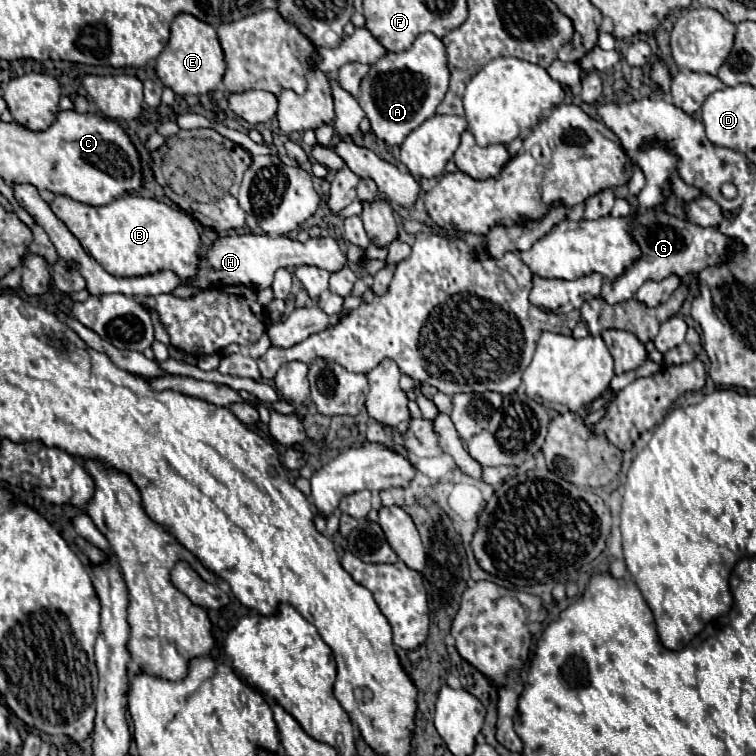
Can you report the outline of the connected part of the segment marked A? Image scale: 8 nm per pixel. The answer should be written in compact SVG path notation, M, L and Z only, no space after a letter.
M423 33L413 41L411 49L403 53L387 53L383 59L371 65L367 77L361 81L361 95L357 101L371 121L373 133L393 151L413 129L435 115L437 105L447 93L447 85L449 69L445 47L433 33Z

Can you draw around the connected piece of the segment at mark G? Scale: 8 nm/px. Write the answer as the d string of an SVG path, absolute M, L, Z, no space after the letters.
M649 211L641 217L637 217L635 219L635 239L639 241L639 245L643 249L643 257L637 259L635 265L631 269L627 269L613 283L609 283L609 281L603 283L601 297L607 303L617 305L617 303L629 301L645 281L661 281L669 275L679 275L679 277L693 275L693 273L697 275L705 267L721 265L745 249L737 239L721 235L713 227L705 229L695 223L667 215L665 211Z

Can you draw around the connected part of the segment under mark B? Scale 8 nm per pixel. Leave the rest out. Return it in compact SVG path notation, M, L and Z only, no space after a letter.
M57 195L51 203L53 213L67 225L67 229L77 237L81 247L91 255L107 273L115 277L137 277L137 275L155 275L157 271L173 271L183 283L191 283L197 277L203 243L195 221L185 211L173 209L157 199L145 199L139 195L123 195L113 203L103 207L91 207L85 203L77 203L71 197Z

